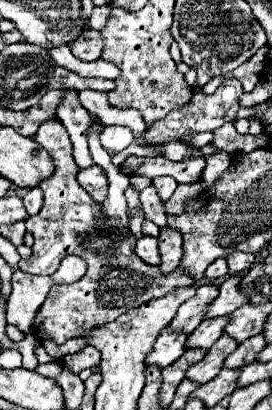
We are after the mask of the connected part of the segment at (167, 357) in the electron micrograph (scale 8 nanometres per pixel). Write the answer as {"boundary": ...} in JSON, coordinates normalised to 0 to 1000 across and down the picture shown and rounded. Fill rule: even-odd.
{"boundary":[[[603,800],[559,849],[559,859],[537,873],[537,888],[559,893],[588,893],[610,898],[625,893],[640,878],[654,878],[669,868],[669,859],[684,854],[684,810],[618,810],[618,800]]]}

